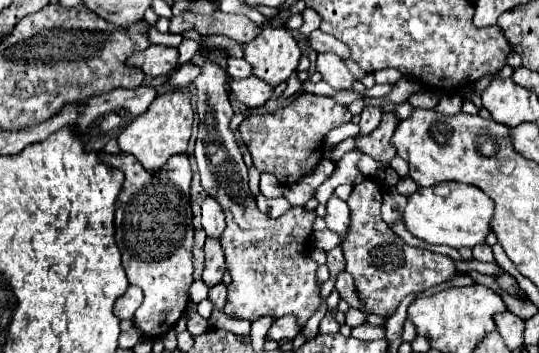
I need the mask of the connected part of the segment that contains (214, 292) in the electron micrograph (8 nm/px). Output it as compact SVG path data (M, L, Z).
M217 284L209 290L209 300L213 304L213 310L223 310L225 298L227 298L227 288L223 284Z

